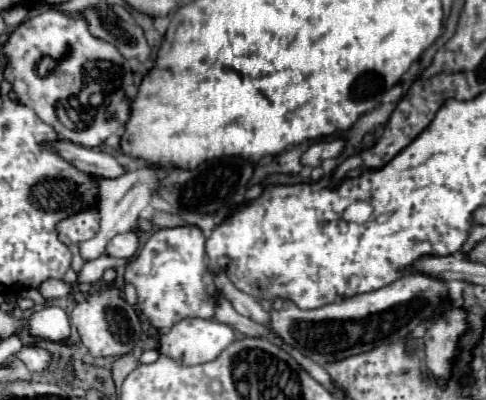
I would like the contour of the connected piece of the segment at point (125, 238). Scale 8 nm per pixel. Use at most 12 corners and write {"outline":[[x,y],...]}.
{"outline":[[131,231],[115,235],[105,253],[131,259],[139,237]]}

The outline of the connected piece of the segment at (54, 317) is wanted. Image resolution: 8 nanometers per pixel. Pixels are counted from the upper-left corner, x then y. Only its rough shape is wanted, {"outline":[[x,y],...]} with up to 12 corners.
{"outline":[[59,307],[33,311],[29,333],[41,341],[69,337],[67,313]]}

